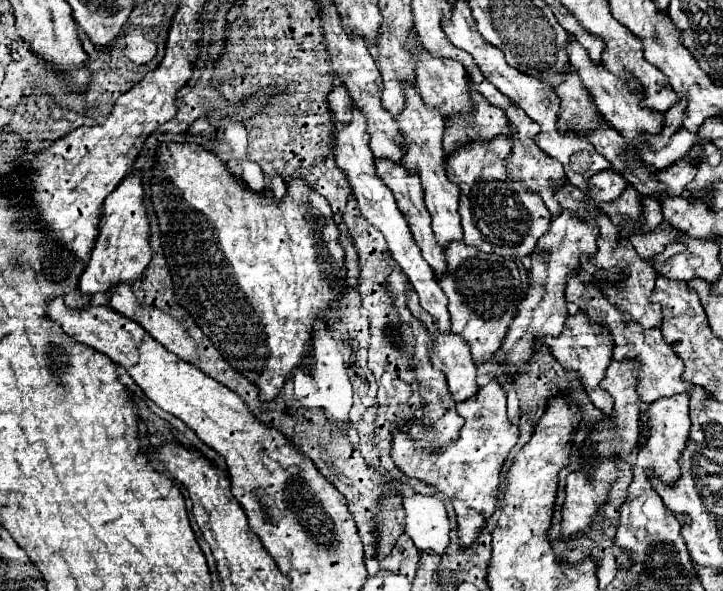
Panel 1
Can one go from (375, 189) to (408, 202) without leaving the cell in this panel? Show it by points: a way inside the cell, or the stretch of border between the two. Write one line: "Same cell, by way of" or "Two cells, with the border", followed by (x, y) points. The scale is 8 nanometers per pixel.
Two cells, with the border (376, 159), (374, 161), (375, 172), (393, 191), (397, 206), (405, 215), (413, 235), (413, 240), (421, 249), (421, 254), (423, 255)

